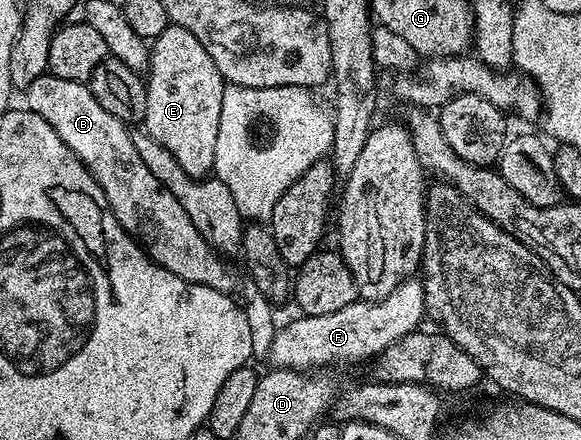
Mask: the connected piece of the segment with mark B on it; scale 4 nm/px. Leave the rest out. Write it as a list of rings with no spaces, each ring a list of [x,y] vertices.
[[[48,72],[29,84],[25,97],[26,109],[33,111],[44,126],[48,126],[52,134],[56,134],[59,141],[79,157],[93,180],[97,180],[101,192],[105,192],[107,206],[123,231],[131,235],[157,265],[173,272],[173,276],[181,276],[181,280],[190,286],[201,284],[205,288],[220,290],[222,294],[234,291],[235,278],[223,263],[226,261],[219,251],[210,246],[201,232],[197,232],[185,208],[177,204],[177,196],[173,196],[173,192],[169,192],[169,188],[145,168],[145,160],[141,160],[137,148],[133,148],[131,130],[117,120],[117,116],[105,112],[105,108],[97,104],[97,96],[93,96],[88,83],[61,80],[61,76]]]

